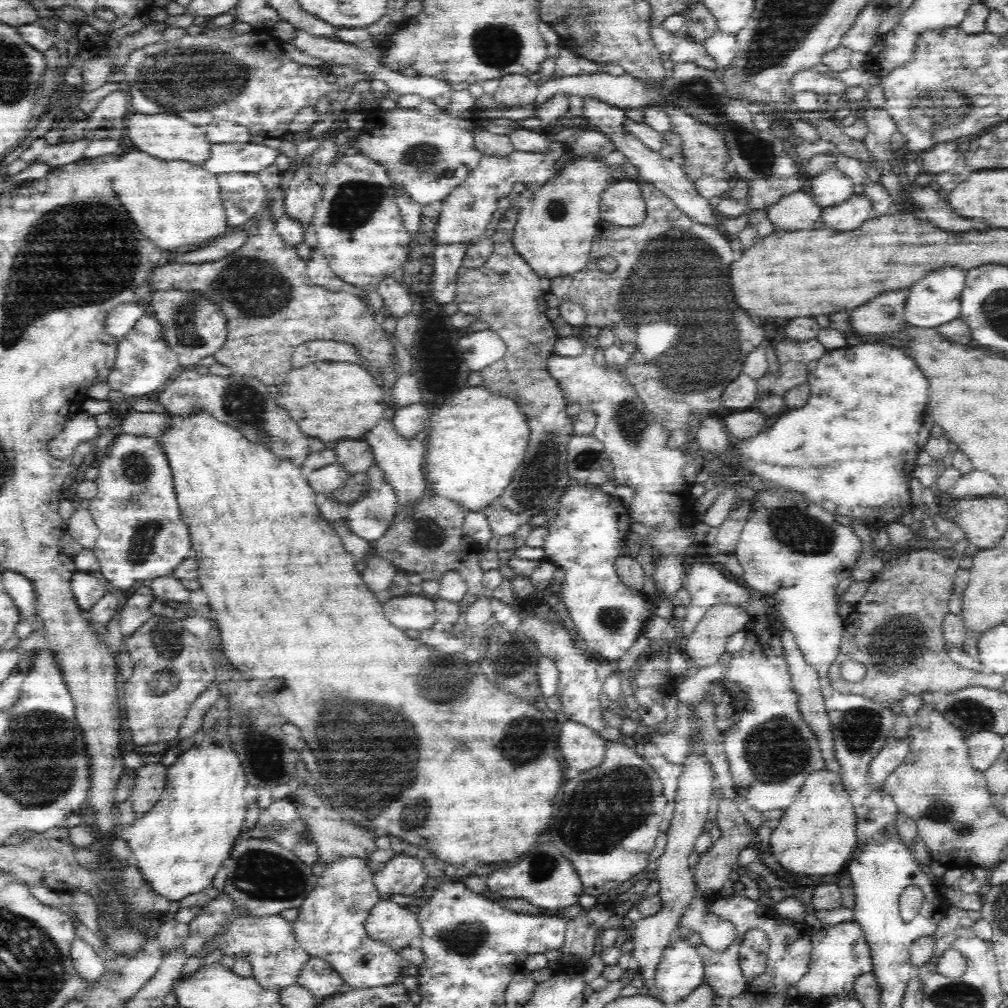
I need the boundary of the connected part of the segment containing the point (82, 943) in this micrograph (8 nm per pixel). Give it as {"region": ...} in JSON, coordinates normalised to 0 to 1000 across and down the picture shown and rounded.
{"region":[[[76,928],[71,937],[71,953],[74,962],[81,971],[85,972],[85,975],[99,973],[100,966],[106,957],[93,943],[93,939],[89,939],[87,935]]]}

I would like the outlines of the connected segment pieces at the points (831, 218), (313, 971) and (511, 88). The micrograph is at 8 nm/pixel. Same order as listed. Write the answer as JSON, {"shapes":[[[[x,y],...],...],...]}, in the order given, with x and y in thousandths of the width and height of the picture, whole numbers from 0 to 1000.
{"shapes":[[[[846,191],[843,197],[815,207],[817,224],[827,228],[847,228],[863,217],[865,217],[865,199],[858,192]]],[[[309,950],[301,958],[295,976],[305,980],[313,991],[329,988],[337,984],[342,972],[321,952]]],[[[516,73],[497,75],[495,84],[486,97],[486,102],[505,106],[526,103],[526,101],[531,101],[534,83]]]]}

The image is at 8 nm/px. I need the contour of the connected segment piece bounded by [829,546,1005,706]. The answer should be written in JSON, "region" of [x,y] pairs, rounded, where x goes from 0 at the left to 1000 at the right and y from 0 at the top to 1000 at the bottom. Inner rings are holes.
{"region":[[[924,542],[891,552],[889,560],[895,575],[887,575],[887,556],[881,554],[875,567],[862,579],[855,595],[850,597],[843,619],[838,619],[835,639],[822,668],[827,685],[883,700],[899,688],[913,688],[917,685],[993,684],[996,671],[953,662],[944,657],[937,645],[933,621],[941,607],[940,594],[945,587],[954,590],[961,575],[961,567],[952,563],[948,551]],[[840,655],[850,655],[859,661],[860,670],[855,677],[842,679],[835,673],[833,662]]]}

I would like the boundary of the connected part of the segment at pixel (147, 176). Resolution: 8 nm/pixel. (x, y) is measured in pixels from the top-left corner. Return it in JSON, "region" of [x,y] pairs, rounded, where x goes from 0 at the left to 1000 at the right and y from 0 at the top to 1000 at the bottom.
{"region":[[[135,149],[119,155],[117,161],[119,161],[119,175],[111,181],[111,187],[115,188],[119,200],[127,208],[133,222],[153,244],[177,252],[204,244],[212,236],[224,233],[226,222],[215,174],[188,160],[163,161],[163,159],[155,159],[155,156],[145,151],[135,151]]]}

